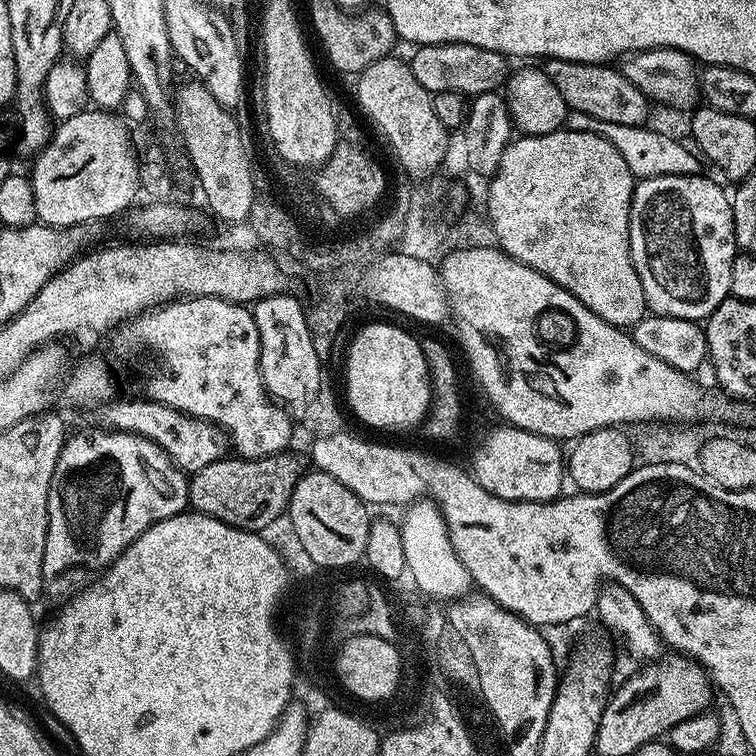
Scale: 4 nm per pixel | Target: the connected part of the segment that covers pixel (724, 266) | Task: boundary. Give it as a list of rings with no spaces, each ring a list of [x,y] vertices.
[[[704,174],[691,176],[662,176],[641,179],[632,190],[632,205],[628,215],[628,233],[630,234],[630,250],[632,261],[636,267],[638,278],[642,282],[644,296],[648,300],[649,309],[657,316],[673,316],[679,320],[703,321],[723,300],[729,299],[732,290],[732,263],[738,255],[734,222],[732,221],[732,202],[729,193],[723,192],[712,180],[707,180]]]

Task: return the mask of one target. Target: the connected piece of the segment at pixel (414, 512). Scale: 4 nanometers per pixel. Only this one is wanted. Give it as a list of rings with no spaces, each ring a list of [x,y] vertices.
[[[417,498],[407,505],[404,520],[399,521],[402,534],[402,550],[406,550],[406,572],[425,592],[425,597],[436,602],[453,602],[469,595],[468,586],[473,583],[462,558],[451,545],[447,522],[441,506],[431,498]]]

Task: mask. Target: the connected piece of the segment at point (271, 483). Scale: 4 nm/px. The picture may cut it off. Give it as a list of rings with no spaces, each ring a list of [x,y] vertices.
[[[288,455],[263,456],[260,460],[218,459],[191,477],[188,503],[203,516],[212,516],[235,528],[245,528],[247,532],[265,530],[285,515],[294,486],[302,475],[299,462]]]

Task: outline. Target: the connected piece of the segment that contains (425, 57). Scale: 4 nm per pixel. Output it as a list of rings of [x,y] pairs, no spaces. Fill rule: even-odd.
[[[422,44],[410,56],[414,78],[430,93],[458,92],[465,98],[497,91],[509,75],[509,61],[500,52],[469,44]]]

